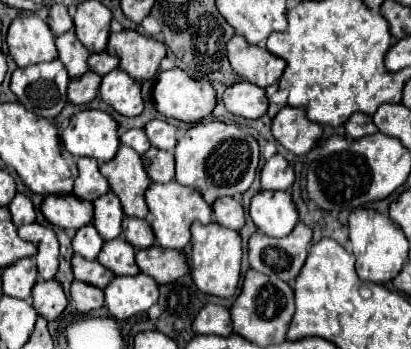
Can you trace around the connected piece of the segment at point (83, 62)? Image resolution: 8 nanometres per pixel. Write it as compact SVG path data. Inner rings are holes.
M73 30L57 36L57 50L59 50L59 60L65 64L71 78L77 78L89 70L87 68L89 52L87 48L83 48L83 44L79 44Z

